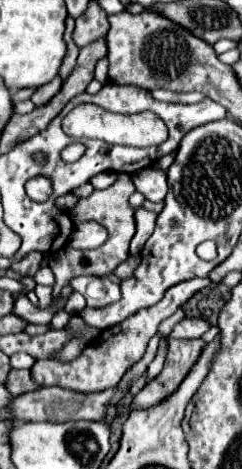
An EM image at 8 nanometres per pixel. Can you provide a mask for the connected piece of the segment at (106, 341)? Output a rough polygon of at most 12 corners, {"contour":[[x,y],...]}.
{"contour":[[209,278],[103,330],[75,362],[37,362],[33,382],[85,394],[117,386],[159,324]]}

